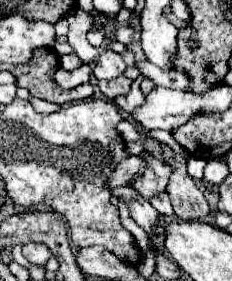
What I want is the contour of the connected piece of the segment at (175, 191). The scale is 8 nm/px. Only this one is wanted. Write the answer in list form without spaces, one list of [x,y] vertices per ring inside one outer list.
[[[174,153],[168,165],[172,167],[172,175],[166,187],[166,193],[172,201],[174,215],[182,221],[192,219],[206,219],[210,213],[210,207],[202,195],[202,191],[196,187],[194,179],[186,173],[188,155]]]

